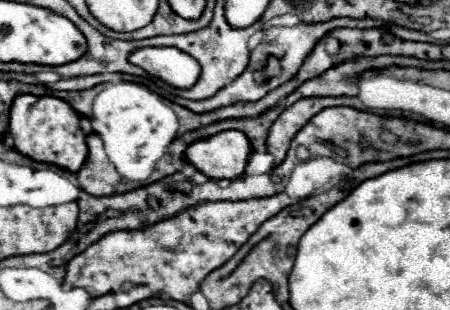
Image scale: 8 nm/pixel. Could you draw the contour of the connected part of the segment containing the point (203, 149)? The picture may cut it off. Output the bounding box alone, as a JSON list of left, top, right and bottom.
[186,130,252,180]

